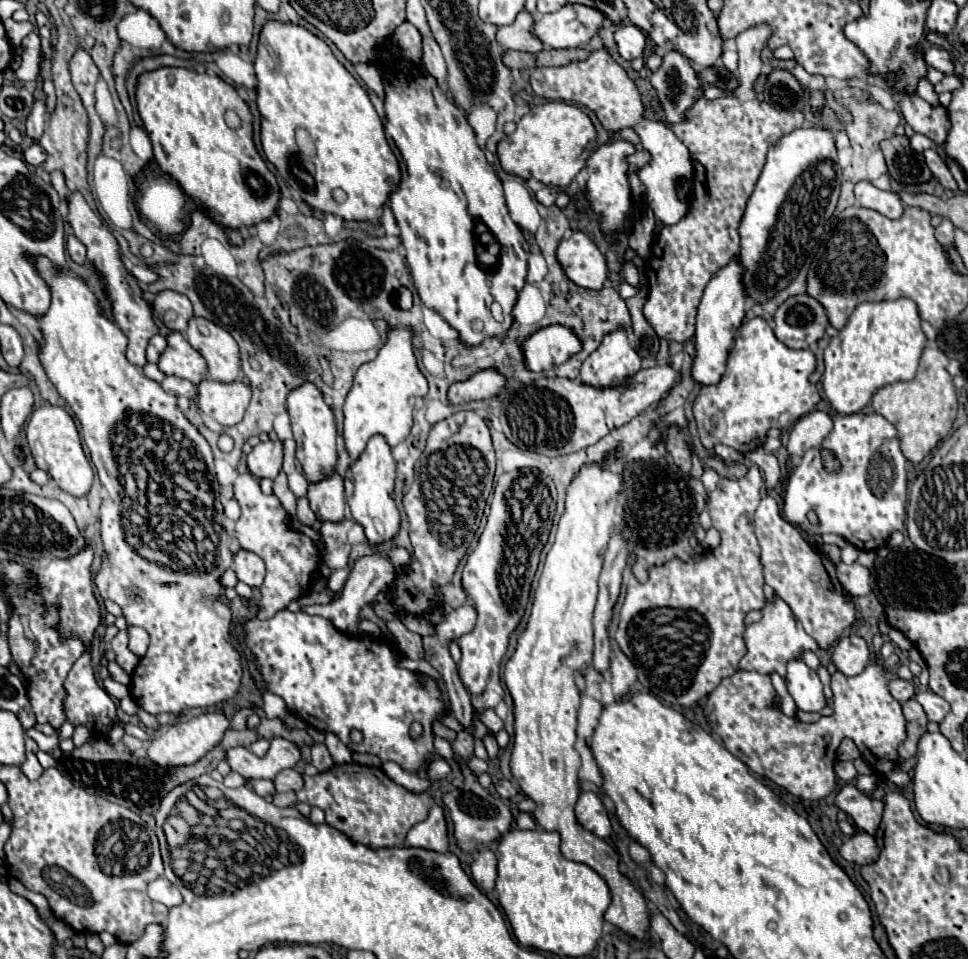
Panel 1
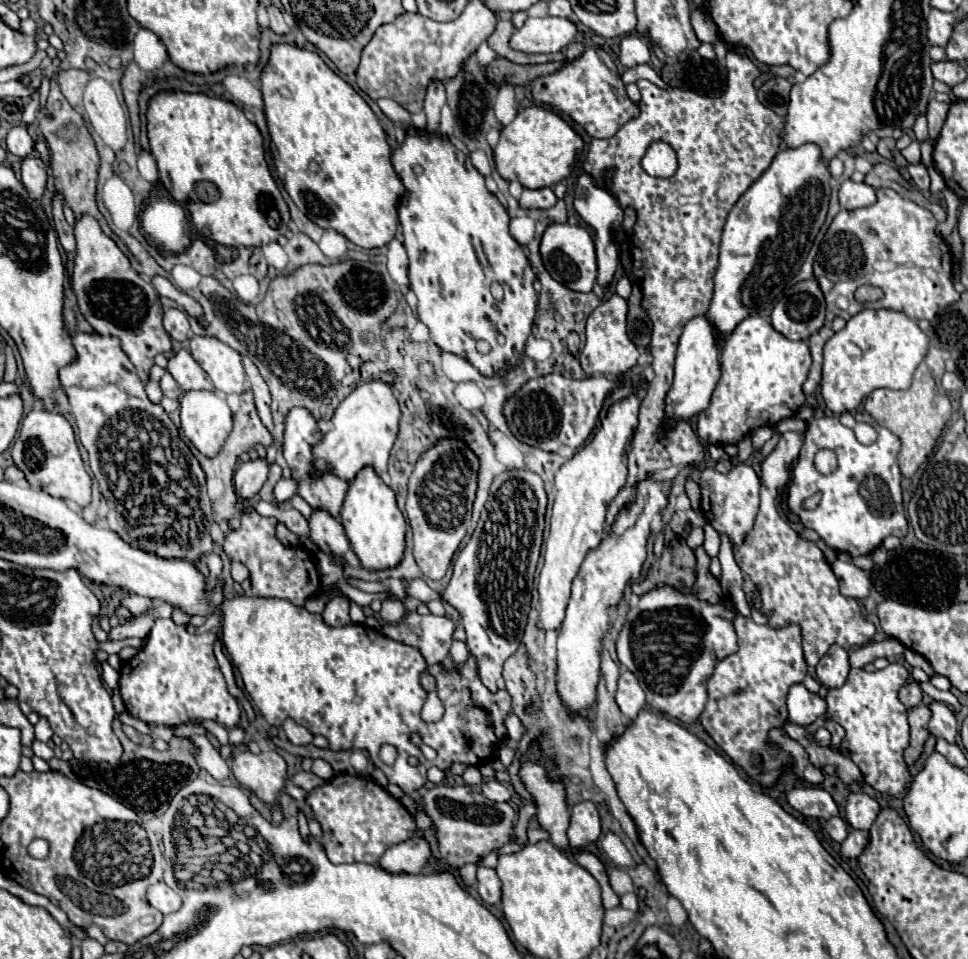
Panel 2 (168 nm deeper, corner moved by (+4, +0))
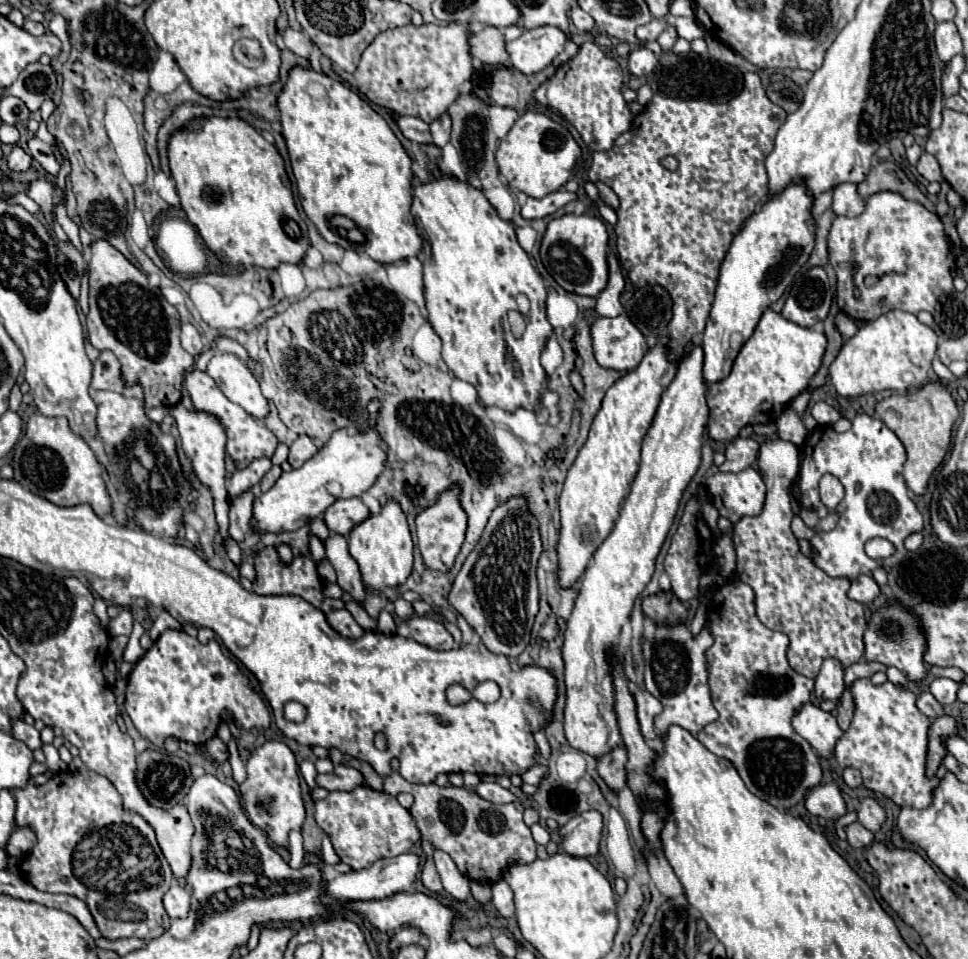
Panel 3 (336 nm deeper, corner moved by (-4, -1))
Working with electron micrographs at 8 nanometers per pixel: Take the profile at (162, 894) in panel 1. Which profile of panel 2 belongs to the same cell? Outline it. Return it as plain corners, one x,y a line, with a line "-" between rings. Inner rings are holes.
158,882
154,886
148,888
148,900
150,904
160,910
162,914
170,914
176,912
182,906
180,896
166,884
166,882

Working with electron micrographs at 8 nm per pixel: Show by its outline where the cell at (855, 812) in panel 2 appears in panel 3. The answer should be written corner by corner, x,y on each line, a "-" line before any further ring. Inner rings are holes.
866,797
866,799
860,801
858,821
860,821
866,829
870,829
872,833
876,833
876,831
882,827
884,819
886,819
886,813
884,813
884,809
878,805
876,799

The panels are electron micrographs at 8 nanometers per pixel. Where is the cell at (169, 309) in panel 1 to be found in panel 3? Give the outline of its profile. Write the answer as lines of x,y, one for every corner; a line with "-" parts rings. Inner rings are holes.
182,323
182,329
180,329
180,341
182,341
182,347
190,353
190,355
200,355
200,351
204,349
202,345
202,339
200,339
200,333
196,331
194,325
190,323

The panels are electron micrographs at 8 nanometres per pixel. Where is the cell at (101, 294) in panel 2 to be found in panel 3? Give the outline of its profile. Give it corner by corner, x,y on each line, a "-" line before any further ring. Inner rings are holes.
96,239
90,251
90,311
86,325
90,343
98,351
110,349
120,359
126,383
140,383
144,387
146,409
162,403
176,405
182,397
184,373
194,365
194,357
180,345
178,311
108,241

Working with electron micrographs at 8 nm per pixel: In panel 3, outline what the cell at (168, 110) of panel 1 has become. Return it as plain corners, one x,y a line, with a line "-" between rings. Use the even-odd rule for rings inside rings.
208,115
208,117
198,117
194,121
200,121
202,129
200,131
192,131
190,125
184,125
180,129
176,129
172,135
170,135
170,141
168,141
168,163
170,163
170,173
176,181
176,191
178,191
178,197
180,197
180,205
188,217
188,221
196,227
196,231
200,233
200,237
204,239
204,243
222,259
222,253
224,253
224,259
226,263
242,263
242,265
256,265
256,267
266,267
266,269
272,269
272,267
278,267
280,261
288,261
288,263
300,263
310,241
308,241
308,229
306,229
306,223
304,219
300,219
298,215
298,209
294,205
294,197
292,197
292,189
290,189
290,181
288,181
288,175
286,175
286,169
284,169
284,161
278,153
278,149
266,141
250,123
246,123
244,119
238,119
238,117
216,117
216,115

